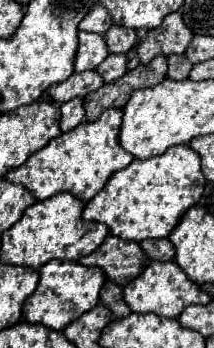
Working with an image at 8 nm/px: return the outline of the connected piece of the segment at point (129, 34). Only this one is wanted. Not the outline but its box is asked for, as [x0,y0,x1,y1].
[105,26,137,54]

